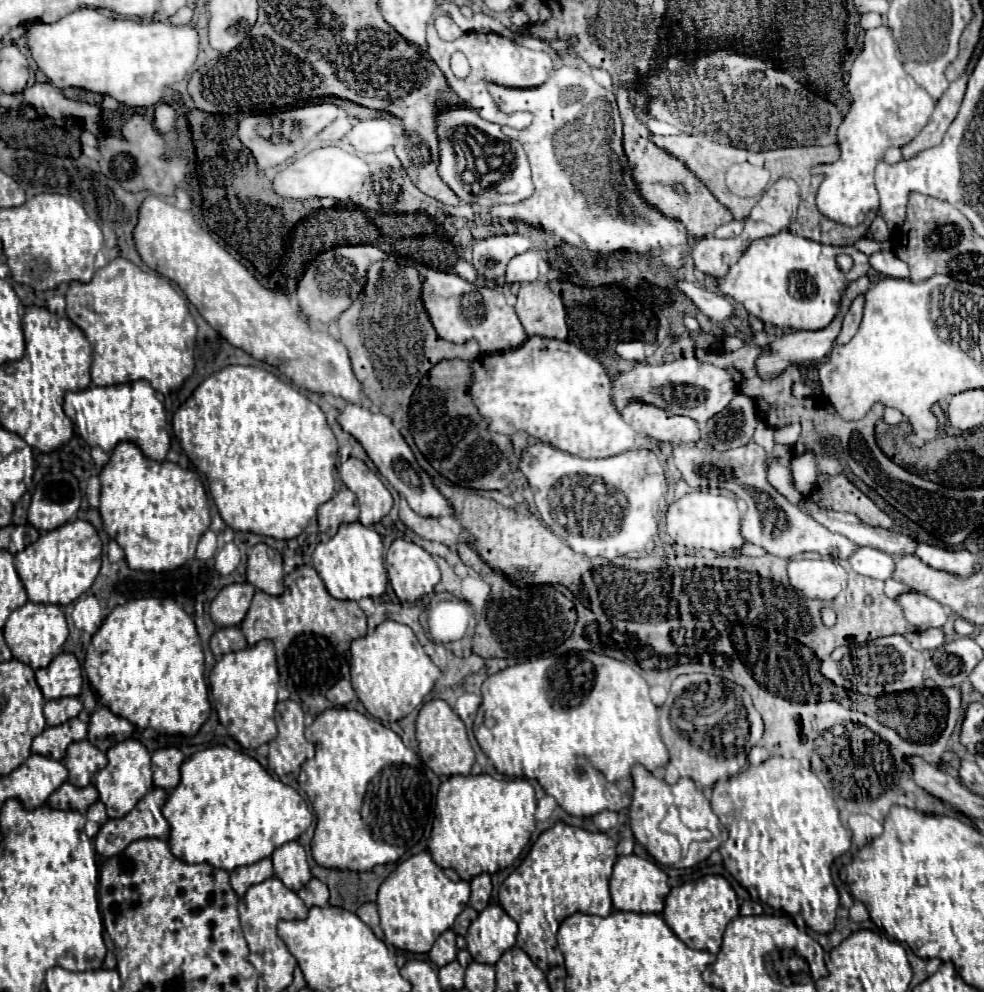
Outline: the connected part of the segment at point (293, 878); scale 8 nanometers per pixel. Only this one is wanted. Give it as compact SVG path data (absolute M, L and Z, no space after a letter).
M287 842L283 846L279 846L273 854L273 868L275 868L275 876L291 890L299 890L303 888L303 884L307 884L307 880L311 878L309 872L309 864L307 864L307 854L305 848L299 842Z

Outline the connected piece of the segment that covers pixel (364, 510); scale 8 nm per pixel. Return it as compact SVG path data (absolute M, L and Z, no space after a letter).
M349 458L339 466L339 476L345 482L345 486L357 496L361 508L359 522L363 526L377 524L383 516L389 514L393 506L391 492L377 478L377 474L367 468L365 462L357 458Z

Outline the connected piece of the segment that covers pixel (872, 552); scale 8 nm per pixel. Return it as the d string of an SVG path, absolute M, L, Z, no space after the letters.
M861 546L853 552L853 556L849 558L849 564L855 572L859 572L863 576L887 580L887 578L891 578L893 558L887 552L879 552L877 548Z

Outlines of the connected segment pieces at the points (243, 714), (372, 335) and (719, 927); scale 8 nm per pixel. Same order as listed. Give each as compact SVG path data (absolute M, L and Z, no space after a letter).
M261 640L245 650L225 654L213 666L208 679L213 707L217 708L219 722L227 728L229 736L235 738L245 750L253 750L261 744L267 744L277 736L273 714L277 704L279 672L271 640Z
M377 260L367 270L367 282L357 300L339 316L341 340L349 350L353 372L363 384L365 396L403 430L409 426L409 402L419 380L439 360L477 360L479 344L451 344L441 340L421 300L423 276L417 268Z
M703 876L699 880L683 882L671 888L663 910L663 920L689 948L707 950L711 954L719 952L725 926L737 916L739 916L737 896L723 876Z

